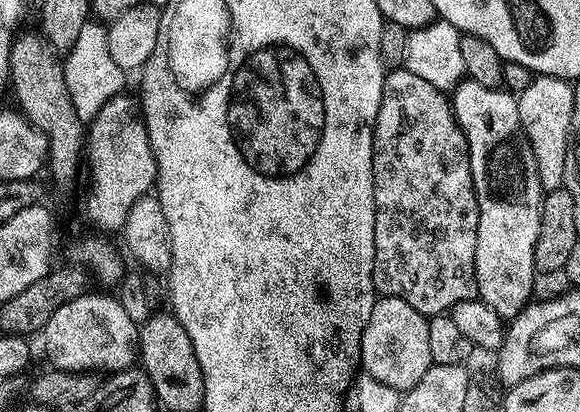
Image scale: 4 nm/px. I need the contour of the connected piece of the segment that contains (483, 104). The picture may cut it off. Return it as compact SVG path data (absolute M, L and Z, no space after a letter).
M464 78L455 84L449 95L455 120L463 130L469 149L469 169L473 177L473 189L479 206L477 221L477 253L475 276L478 298L489 304L504 321L510 321L527 306L532 298L537 272L535 246L541 225L541 205L545 194L537 171L537 157L533 157L531 143L521 125L518 98L512 92L499 87L477 85L477 81Z

